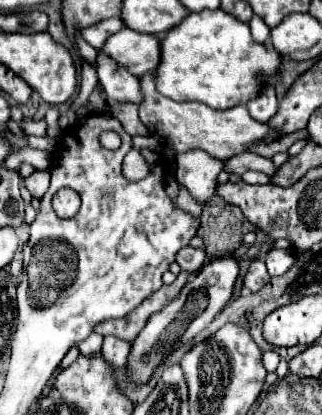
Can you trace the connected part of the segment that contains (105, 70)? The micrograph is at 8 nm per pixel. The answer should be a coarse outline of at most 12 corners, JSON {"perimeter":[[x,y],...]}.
{"perimeter":[[102,50],[96,68],[110,100],[140,104],[136,76]]}

